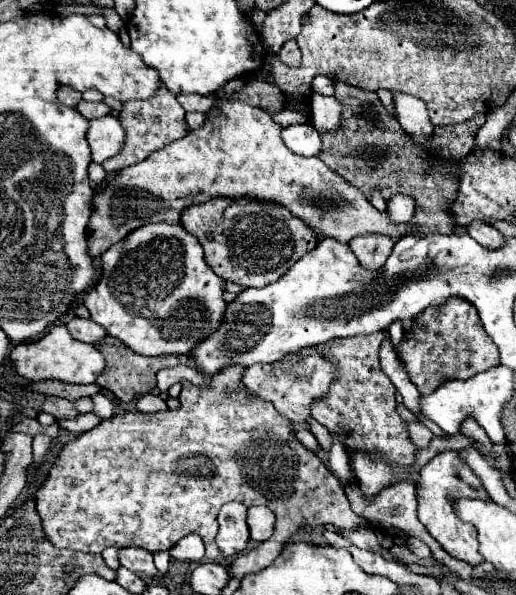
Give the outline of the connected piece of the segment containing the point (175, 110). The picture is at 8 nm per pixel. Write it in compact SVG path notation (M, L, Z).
M165 85L149 101L129 101L129 103L125 103L125 107L119 115L119 121L121 121L125 133L127 133L127 139L125 139L125 145L123 145L119 155L101 163L103 169L109 171L109 173L115 173L115 171L121 171L129 165L135 165L135 163L147 159L153 151L163 149L169 143L173 143L177 139L183 139L189 133L189 127L185 123L185 109L177 103L173 93L167 93Z

